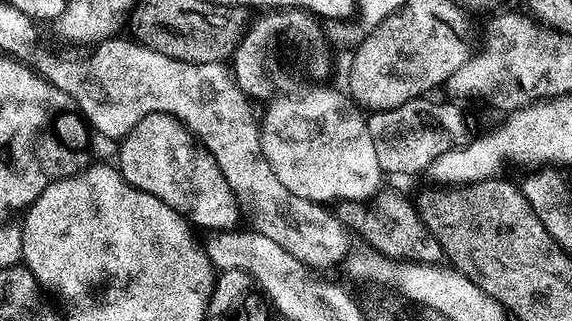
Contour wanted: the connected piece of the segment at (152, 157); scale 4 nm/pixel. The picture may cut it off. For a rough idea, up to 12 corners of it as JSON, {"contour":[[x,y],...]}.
{"contour":[[151,113],[122,138],[121,176],[206,232],[242,204],[180,119]]}

